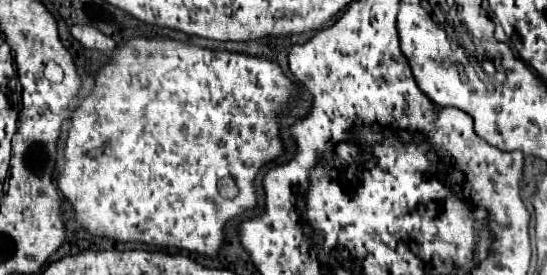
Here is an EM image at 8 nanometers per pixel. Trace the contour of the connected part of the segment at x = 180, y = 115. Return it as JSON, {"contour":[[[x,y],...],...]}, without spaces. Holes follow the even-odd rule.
{"contour":[[[131,39],[123,47],[117,47],[111,55],[109,63],[97,73],[95,79],[95,91],[85,97],[85,101],[77,107],[73,113],[73,127],[69,131],[69,139],[65,145],[65,163],[59,173],[59,189],[61,193],[71,201],[75,209],[75,219],[81,227],[85,227],[89,233],[105,235],[115,241],[137,241],[147,245],[161,245],[161,247],[179,247],[187,251],[197,251],[201,255],[213,255],[223,243],[223,227],[227,219],[241,215],[245,209],[255,207],[255,189],[253,179],[257,171],[277,159],[283,153],[283,145],[279,139],[279,125],[275,119],[275,113],[281,107],[289,105],[289,99],[297,95],[295,85],[283,75],[281,67],[275,61],[259,59],[259,57],[247,57],[241,53],[229,53],[229,51],[211,51],[201,49],[197,45],[187,45],[181,41],[159,41],[159,39]],[[233,177],[239,193],[233,199],[225,199],[219,195],[219,179]]]}

